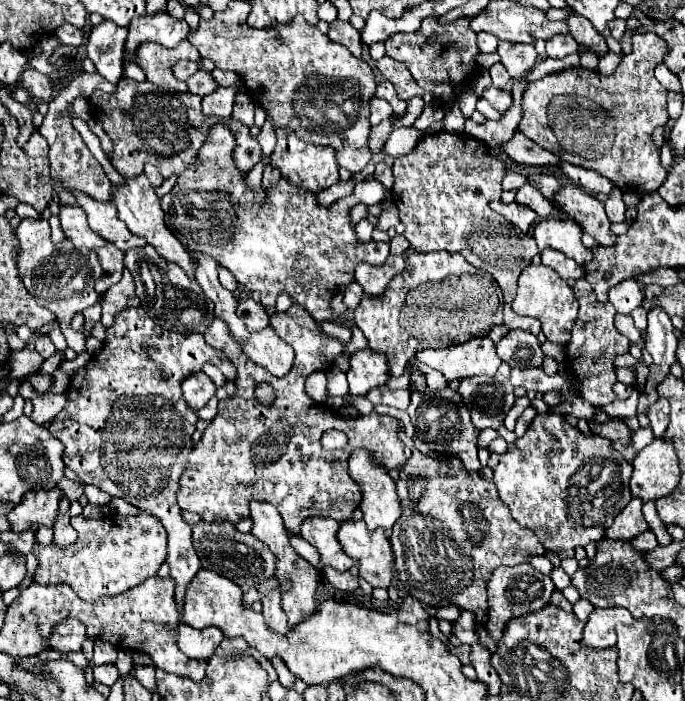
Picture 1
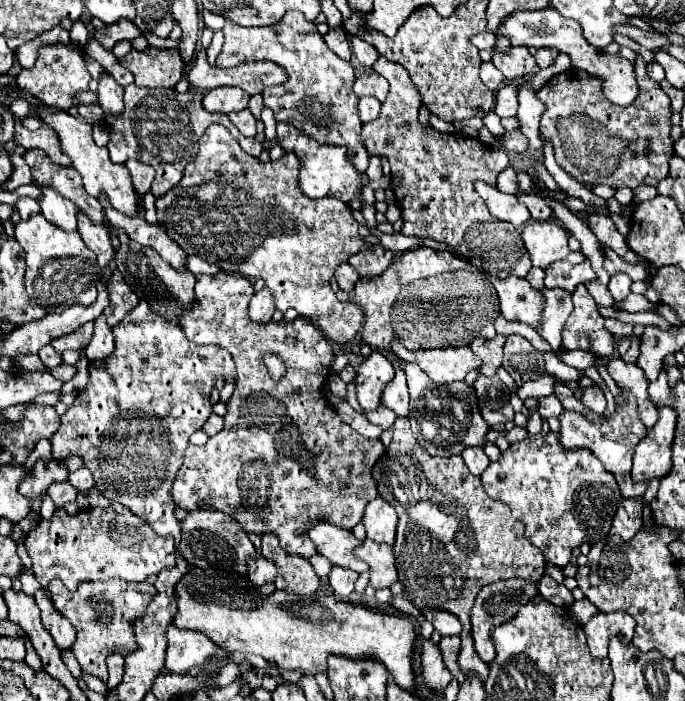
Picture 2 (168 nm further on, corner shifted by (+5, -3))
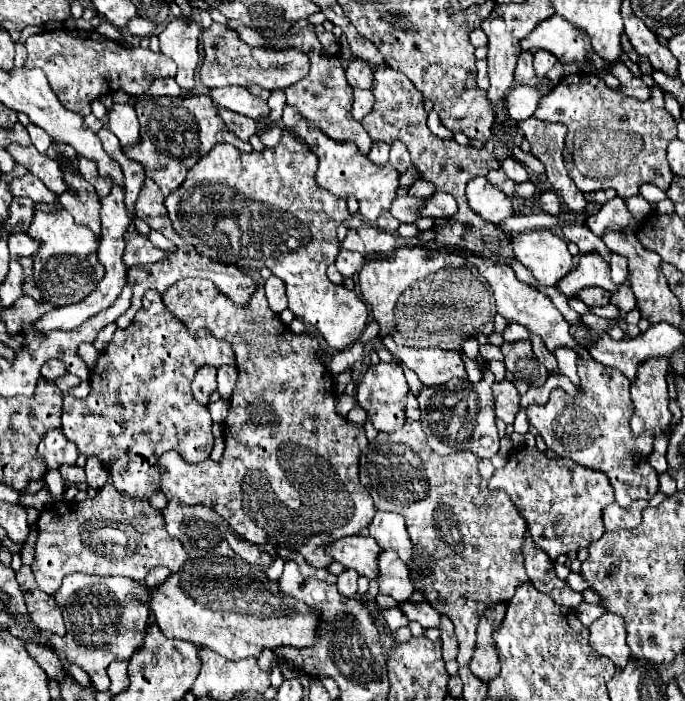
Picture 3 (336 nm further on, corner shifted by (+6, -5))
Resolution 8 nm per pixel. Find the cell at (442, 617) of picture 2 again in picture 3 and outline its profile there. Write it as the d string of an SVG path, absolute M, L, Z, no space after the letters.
M405 601L399 607L407 615L409 621L419 621L425 629L429 629L429 627L437 627L439 629L441 615L427 601Z

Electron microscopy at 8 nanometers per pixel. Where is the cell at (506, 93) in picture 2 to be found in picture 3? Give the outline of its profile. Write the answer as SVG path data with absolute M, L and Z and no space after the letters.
M519 85L519 87L509 89L509 95L505 95L505 105L507 105L509 117L515 121L533 117L539 97L541 97L539 91L531 85Z

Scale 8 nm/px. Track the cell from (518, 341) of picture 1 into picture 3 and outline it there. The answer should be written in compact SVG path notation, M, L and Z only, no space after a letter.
M529 341L503 343L501 351L505 355L505 367L515 379L527 381L533 387L541 387L547 381L547 369L543 367L541 371L541 363L537 363Z

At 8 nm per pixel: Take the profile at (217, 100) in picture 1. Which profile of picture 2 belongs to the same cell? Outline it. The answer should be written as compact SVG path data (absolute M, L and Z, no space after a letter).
M218 87L204 93L204 105L210 111L218 113L230 113L230 111L242 111L248 107L248 93L238 87Z

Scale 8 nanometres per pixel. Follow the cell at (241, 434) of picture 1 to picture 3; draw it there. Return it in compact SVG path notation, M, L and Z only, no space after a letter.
M181 279L163 293L163 303L181 323L185 323L185 327L189 327L189 331L207 329L207 331L211 331L213 337L223 339L223 341L229 343L233 347L233 353L235 353L235 359L237 359L239 379L237 379L233 397L229 399L229 403L231 403L229 417L225 419L225 425L223 425L223 439L225 439L225 445L227 445L223 457L219 461L213 461L209 457L209 459L205 459L201 463L187 463L177 455L177 451L163 453L161 455L161 491L165 493L167 499L177 499L177 501L181 501L185 505L211 507L249 543L255 543L255 545L271 543L275 547L289 547L293 551L299 551L307 559L307 563L311 567L327 567L331 563L331 559L329 559L329 555L323 553L325 547L329 543L341 539L341 537L357 535L363 527L367 527L371 523L373 515L375 515L375 505L373 505L373 499L371 499L369 491L359 481L359 457L361 457L361 451L369 445L367 437L365 437L365 431L363 431L363 427L351 425L347 419L343 419L343 417L339 417L335 413L335 381L333 381L333 375L329 373L329 369L323 365L323 359L319 357L319 349L321 349L319 341L309 333L295 335L289 327L283 327L283 321L279 319L279 315L273 313L267 307L265 291L263 291L261 285L255 289L255 293L251 295L247 305L237 305L237 303L231 303L231 299L227 295L221 295L221 291L217 291L217 285L209 283L207 279Z

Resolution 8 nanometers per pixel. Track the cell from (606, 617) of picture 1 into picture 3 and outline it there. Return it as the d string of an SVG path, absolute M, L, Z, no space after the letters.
M605 613L589 627L589 645L599 655L609 657L615 665L625 667L631 651L625 643L625 621L619 615Z

